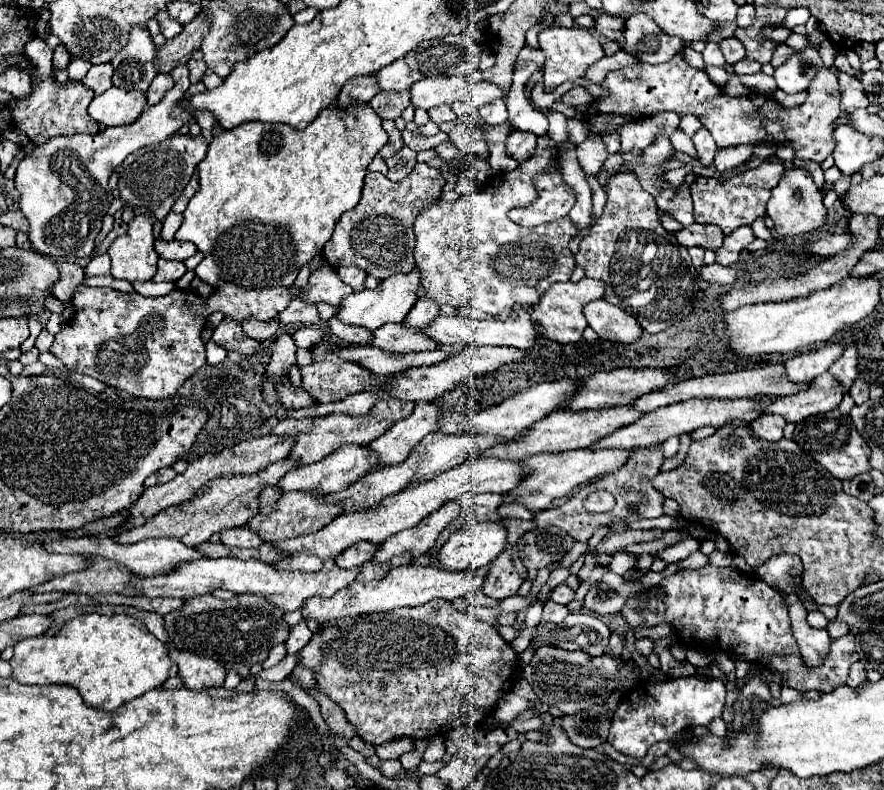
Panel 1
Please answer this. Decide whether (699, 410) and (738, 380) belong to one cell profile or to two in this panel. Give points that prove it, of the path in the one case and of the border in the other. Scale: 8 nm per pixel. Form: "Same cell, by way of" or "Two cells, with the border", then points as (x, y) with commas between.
Two cells, with the border (642, 414), (655, 412), (655, 409), (683, 401), (690, 401), (691, 399), (733, 400), (756, 397), (757, 395), (768, 395), (769, 398)

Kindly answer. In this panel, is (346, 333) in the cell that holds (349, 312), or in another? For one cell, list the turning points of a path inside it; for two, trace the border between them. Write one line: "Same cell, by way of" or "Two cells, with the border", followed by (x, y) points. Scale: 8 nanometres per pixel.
Two cells, with the border (338, 312), (339, 319), (343, 321), (344, 324), (349, 324), (352, 326), (361, 326), (370, 329), (372, 332)

